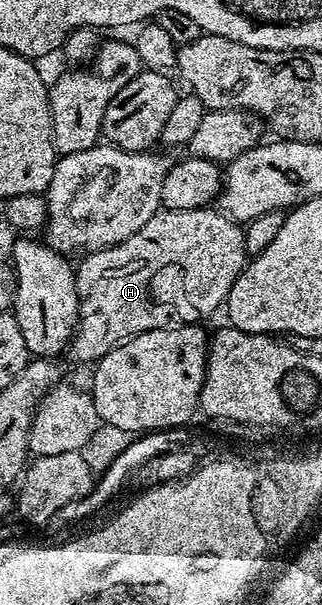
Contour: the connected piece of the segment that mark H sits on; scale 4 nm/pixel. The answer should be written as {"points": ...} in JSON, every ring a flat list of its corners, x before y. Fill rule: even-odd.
{"points":[[212,206,194,210,161,210,146,222,146,226,142,226,142,230,138,230,138,234,130,234,126,242,83,257,74,268,80,319,76,321,70,345,73,358,95,362,111,348,143,332,204,322,219,304,221,307,227,301,230,286,234,286,244,268,244,231,227,212]]}

